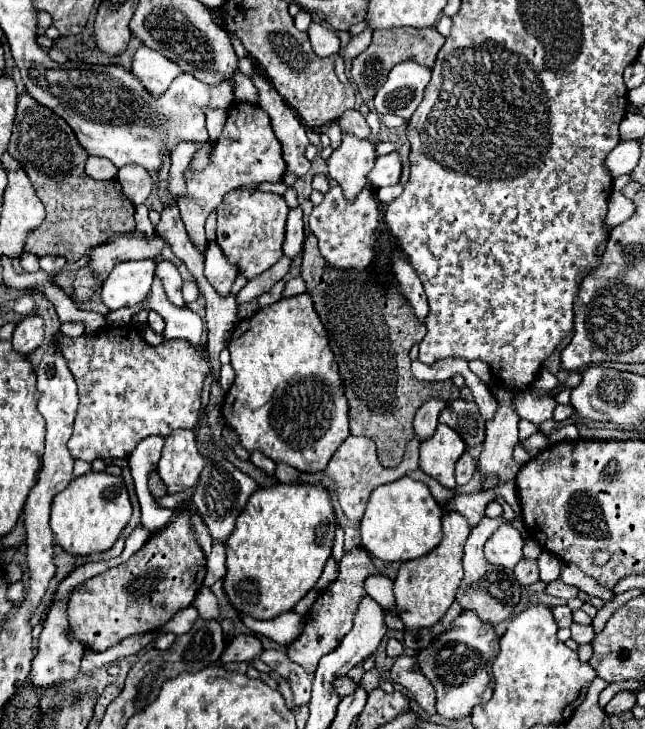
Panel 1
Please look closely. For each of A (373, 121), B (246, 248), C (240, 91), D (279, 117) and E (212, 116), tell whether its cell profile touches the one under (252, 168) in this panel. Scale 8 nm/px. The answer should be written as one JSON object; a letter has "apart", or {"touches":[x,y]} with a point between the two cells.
{"A":"apart","B":{"touches":[227,192]},"C":{"touches":[245,101]},"D":{"touches":[275,134]},"E":{"touches":[223,125]}}

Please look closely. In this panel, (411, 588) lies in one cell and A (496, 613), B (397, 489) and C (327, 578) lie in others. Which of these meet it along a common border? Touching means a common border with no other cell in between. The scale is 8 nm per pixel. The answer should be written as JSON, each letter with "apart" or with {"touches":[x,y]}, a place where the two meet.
{"A":{"touches":[462,565]},"B":{"touches":[433,548]},"C":"apart"}

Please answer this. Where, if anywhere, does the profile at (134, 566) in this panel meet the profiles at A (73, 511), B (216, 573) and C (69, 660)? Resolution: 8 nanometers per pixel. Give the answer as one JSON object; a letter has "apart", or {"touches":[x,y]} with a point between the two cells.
{"A":"apart","B":{"touches":[205,570]},"C":{"touches":[69,624]}}

